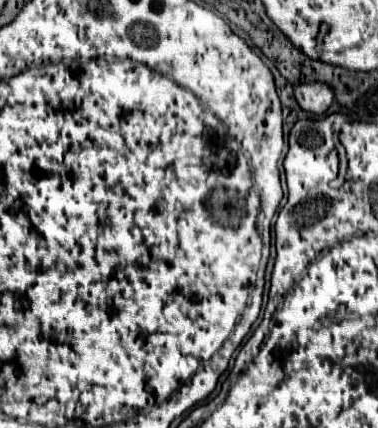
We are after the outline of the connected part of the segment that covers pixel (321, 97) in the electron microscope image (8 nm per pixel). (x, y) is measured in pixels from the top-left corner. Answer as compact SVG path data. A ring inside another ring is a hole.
M305 82L295 88L295 98L303 110L321 116L331 106L333 88L325 82Z

